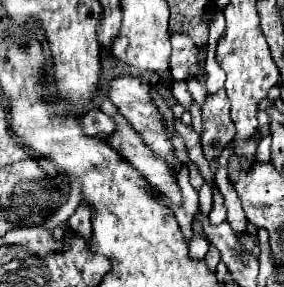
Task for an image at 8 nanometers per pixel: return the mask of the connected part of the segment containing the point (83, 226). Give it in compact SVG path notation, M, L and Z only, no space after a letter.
M81 203L75 213L69 217L67 225L71 227L71 231L75 231L81 239L89 239L91 237L91 217L89 217L89 205Z

